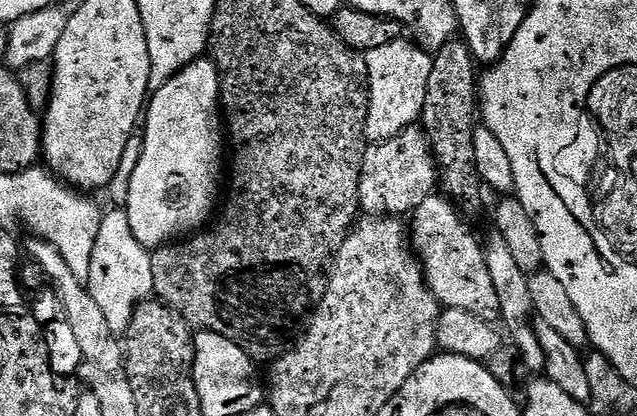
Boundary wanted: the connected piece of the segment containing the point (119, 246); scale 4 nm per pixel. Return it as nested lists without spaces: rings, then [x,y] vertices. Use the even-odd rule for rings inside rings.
[[[122,207],[102,213],[96,246],[93,247],[89,276],[85,283],[89,294],[93,294],[93,299],[102,310],[109,330],[113,330],[115,336],[126,337],[129,322],[133,322],[133,314],[137,306],[144,300],[152,299],[155,287],[151,252],[143,248],[141,242],[137,242],[137,238],[133,236],[129,218]]]

